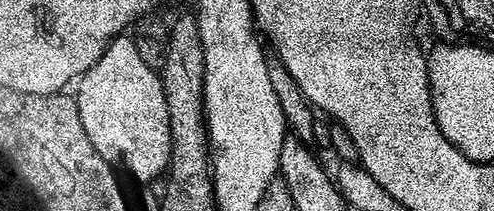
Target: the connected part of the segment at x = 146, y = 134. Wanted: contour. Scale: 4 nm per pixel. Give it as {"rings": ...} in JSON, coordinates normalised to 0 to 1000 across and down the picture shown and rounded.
{"rings":[[[257,161],[235,171],[206,270],[198,270],[198,289],[182,308],[174,351],[162,360],[158,408],[162,417],[150,431],[158,555],[166,555],[166,611],[174,611],[174,649],[182,649],[182,687],[190,687],[194,720],[217,773],[225,773],[229,796],[245,815],[261,810],[271,844],[285,848],[291,867],[322,829],[326,844],[340,806],[340,768],[348,758],[344,536],[336,517],[336,441],[318,322],[287,289],[273,180]]]}

